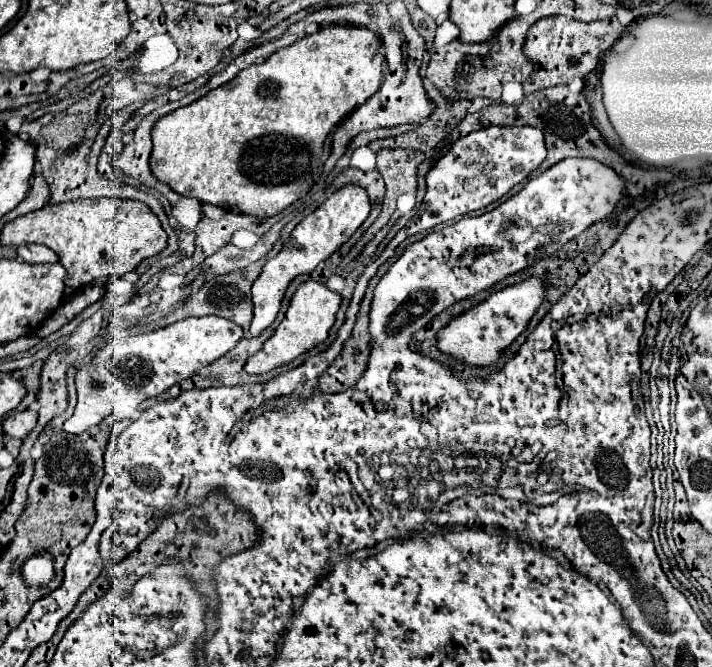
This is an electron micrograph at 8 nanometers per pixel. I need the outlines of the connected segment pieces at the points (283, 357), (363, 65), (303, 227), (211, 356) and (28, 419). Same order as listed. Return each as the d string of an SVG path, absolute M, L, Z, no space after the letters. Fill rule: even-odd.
M305 281L303 285L299 285L297 293L291 299L289 311L287 311L285 319L281 321L281 325L277 327L275 335L263 345L263 349L257 355L253 355L253 359L249 359L249 363L245 365L245 371L251 375L271 373L273 369L293 363L303 353L307 353L313 347L317 347L319 343L327 341L329 331L335 325L335 315L337 315L339 307L341 307L341 295L331 291L327 285L317 283L317 281Z
M321 27L317 33L275 51L265 63L243 69L235 79L209 91L203 99L159 119L153 127L151 171L183 197L231 207L261 219L273 217L305 197L315 185L329 157L329 149L323 145L325 139L353 109L363 105L379 89L383 63L381 39L367 27Z
M345 185L337 193L333 193L321 207L317 207L311 215L307 215L291 233L289 241L283 245L283 249L265 263L259 279L253 283L253 305L255 305L255 317L251 321L249 333L251 337L259 337L277 317L281 309L281 301L285 297L285 291L289 283L297 275L309 275L315 271L315 267L329 259L341 245L345 245L351 235L363 225L363 221L369 217L371 205L367 193L357 185Z
M189 317L165 329L113 341L115 347L109 353L109 345L99 351L91 365L85 365L77 373L77 407L71 419L65 421L67 433L81 433L99 425L107 415L119 413L121 419L129 419L141 403L157 399L161 393L193 377L199 369L211 365L225 353L229 353L243 339L243 329L223 317Z
M33 409L15 411L9 417L5 417L5 421L3 421L5 433L19 441L23 441L35 425L37 425L37 411L33 411Z

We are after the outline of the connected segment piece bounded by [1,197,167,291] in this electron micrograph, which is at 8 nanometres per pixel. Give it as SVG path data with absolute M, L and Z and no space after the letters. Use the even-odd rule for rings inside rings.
M117 197L75 199L65 203L47 203L29 215L5 225L1 233L5 245L41 243L59 255L67 271L65 285L73 291L87 287L101 277L121 277L133 271L143 259L155 257L167 247L167 233L157 215L141 201L125 201Z

